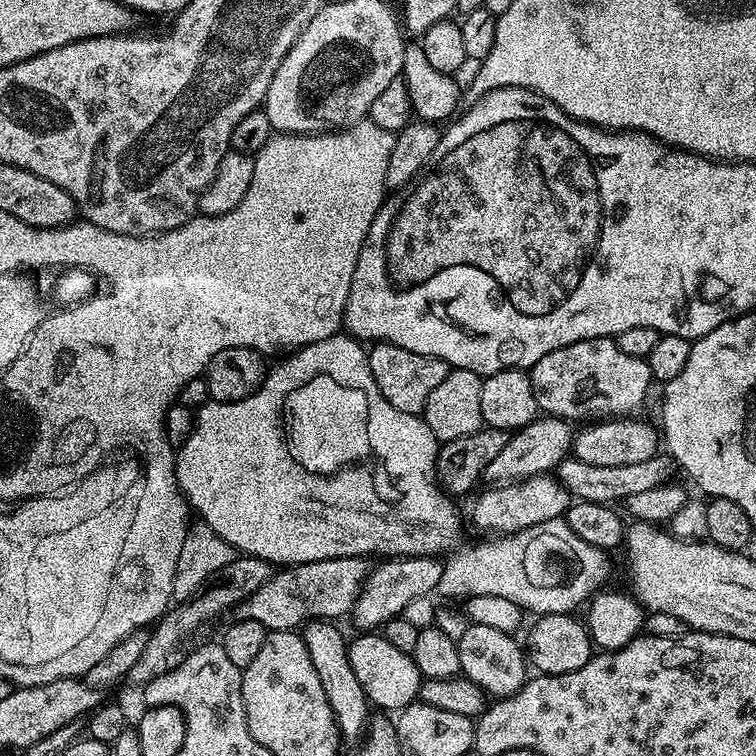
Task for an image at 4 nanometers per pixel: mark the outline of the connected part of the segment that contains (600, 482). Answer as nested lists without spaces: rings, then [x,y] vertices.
[[[657,454],[648,461],[626,466],[593,466],[590,462],[582,462],[577,456],[569,455],[568,459],[555,468],[554,475],[568,491],[569,497],[616,506],[619,505],[619,500],[620,503],[627,502],[634,494],[643,494],[645,490],[667,484],[675,477],[672,475],[678,472],[676,461],[663,455]]]

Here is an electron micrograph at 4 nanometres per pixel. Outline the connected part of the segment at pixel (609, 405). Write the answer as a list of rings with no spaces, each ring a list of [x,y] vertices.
[[[607,336],[590,338],[582,342],[574,342],[570,346],[562,346],[546,358],[538,358],[538,362],[530,369],[532,385],[534,386],[534,398],[537,409],[549,416],[557,416],[560,420],[577,422],[599,422],[605,418],[628,418],[636,414],[644,404],[648,391],[654,387],[652,371],[647,359],[643,356],[631,356],[625,354],[616,345],[615,339]]]

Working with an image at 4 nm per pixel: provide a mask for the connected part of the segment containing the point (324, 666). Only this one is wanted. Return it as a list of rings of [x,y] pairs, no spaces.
[[[313,620],[303,625],[304,645],[310,654],[310,662],[314,662],[314,670],[318,670],[322,690],[326,690],[326,702],[330,702],[330,710],[336,719],[341,741],[359,741],[368,730],[370,705],[358,678],[354,675],[354,669],[350,666],[349,641],[346,636],[344,640],[343,634],[336,627],[335,623],[327,620]]]

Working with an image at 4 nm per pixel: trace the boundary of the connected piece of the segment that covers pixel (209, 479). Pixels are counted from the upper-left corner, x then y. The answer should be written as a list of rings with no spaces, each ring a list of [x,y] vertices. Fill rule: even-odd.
[[[337,334],[326,338],[322,342],[314,342],[310,346],[301,348],[289,355],[276,369],[269,371],[265,375],[264,382],[258,391],[254,394],[242,398],[241,400],[233,400],[231,404],[218,404],[209,402],[195,410],[196,424],[192,427],[190,438],[186,438],[179,445],[178,451],[175,453],[176,458],[176,481],[180,487],[180,492],[185,500],[188,501],[188,507],[193,513],[196,512],[203,523],[208,524],[212,530],[227,542],[237,553],[245,556],[257,556],[263,560],[267,560],[273,566],[295,566],[298,564],[309,564],[310,562],[322,562],[326,558],[342,558],[343,556],[362,556],[372,558],[372,555],[380,556],[376,558],[399,558],[401,556],[432,556],[439,557],[439,552],[444,552],[456,539],[460,536],[460,512],[456,509],[457,501],[453,497],[445,494],[440,485],[436,482],[436,454],[438,451],[438,441],[434,438],[434,434],[430,430],[430,426],[426,426],[426,422],[420,416],[414,414],[402,414],[402,410],[394,410],[394,406],[390,406],[390,402],[386,402],[386,398],[382,398],[382,394],[378,390],[378,386],[374,383],[374,374],[370,374],[370,362],[365,345],[359,339],[353,338],[348,334]]]

